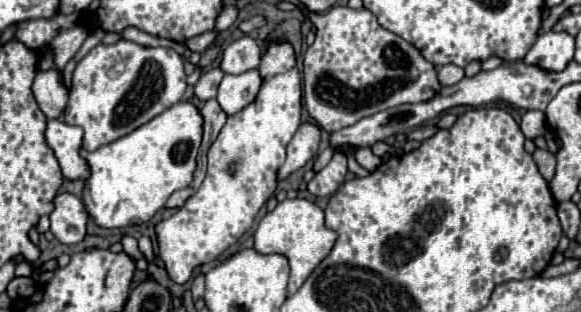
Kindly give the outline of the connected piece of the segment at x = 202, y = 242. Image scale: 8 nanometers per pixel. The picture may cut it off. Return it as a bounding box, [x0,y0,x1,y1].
[154,43,302,285]

